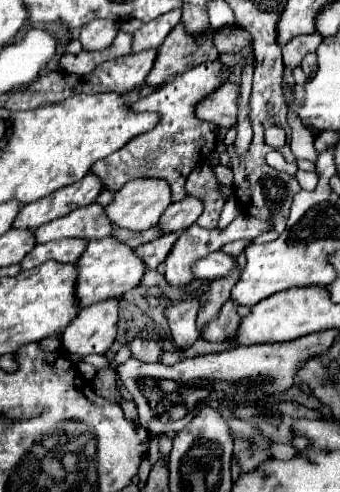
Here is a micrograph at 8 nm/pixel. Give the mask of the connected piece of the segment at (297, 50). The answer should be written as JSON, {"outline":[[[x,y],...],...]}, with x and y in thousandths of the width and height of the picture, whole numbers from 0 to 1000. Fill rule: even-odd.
{"outline":[[[932,67],[879,71],[879,75],[856,79],[856,83],[832,96],[832,128],[838,128],[838,136],[850,136],[850,140],[874,136],[874,132],[885,128],[885,120],[897,116],[897,108],[926,104],[944,83],[950,83],[950,79],[944,79],[944,71],[932,71]]]}

